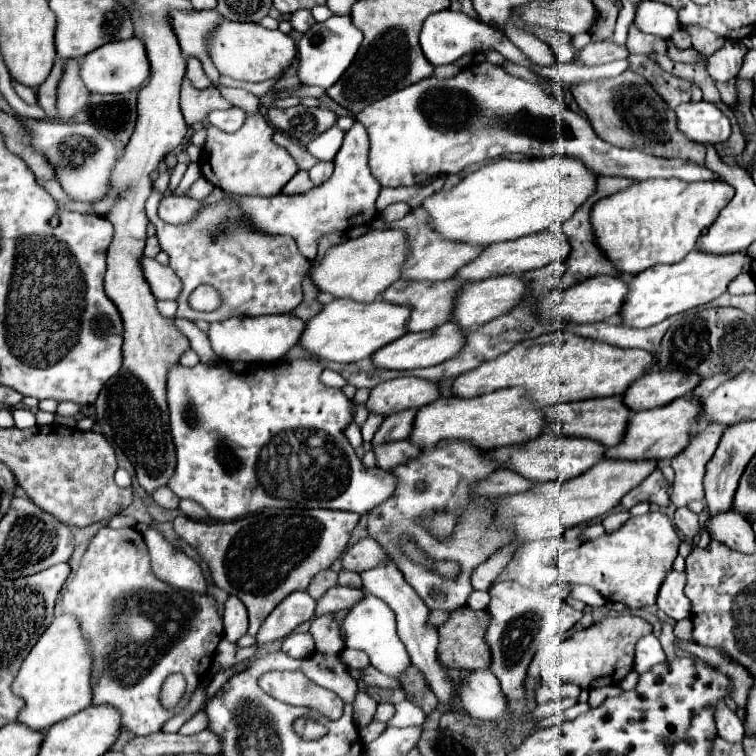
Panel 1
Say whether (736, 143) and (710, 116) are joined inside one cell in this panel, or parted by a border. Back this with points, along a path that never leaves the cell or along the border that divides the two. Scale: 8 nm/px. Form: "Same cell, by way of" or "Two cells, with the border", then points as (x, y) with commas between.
Two cells, with the border (715, 145), (716, 143), (725, 142), (725, 140), (729, 139), (729, 136), (732, 132), (730, 123), (731, 118)

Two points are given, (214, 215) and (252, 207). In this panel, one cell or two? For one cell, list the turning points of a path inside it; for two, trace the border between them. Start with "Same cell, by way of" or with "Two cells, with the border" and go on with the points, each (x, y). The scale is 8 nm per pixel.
Two cells, with the border (195, 217), (204, 207), (215, 205), (217, 202), (225, 199), (236, 205), (244, 219), (250, 224), (250, 227), (253, 227)

